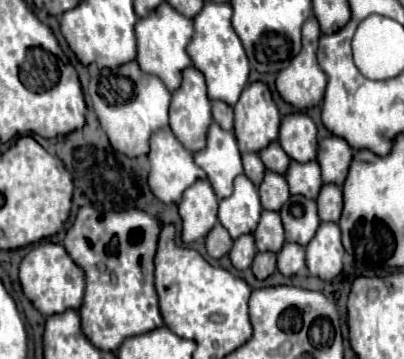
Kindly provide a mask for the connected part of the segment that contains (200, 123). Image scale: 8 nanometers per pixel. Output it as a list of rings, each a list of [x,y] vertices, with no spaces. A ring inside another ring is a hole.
[[[187,67],[183,83],[173,93],[173,103],[169,107],[171,131],[181,139],[187,151],[197,153],[207,143],[211,121],[211,101],[207,97],[205,75],[195,67]]]

